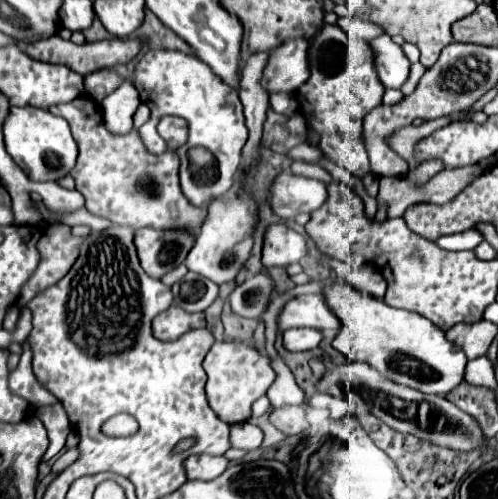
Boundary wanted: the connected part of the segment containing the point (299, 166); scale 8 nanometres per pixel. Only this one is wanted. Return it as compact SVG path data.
M295 161L293 163L293 171L297 175L303 175L303 177L311 177L311 179L321 179L325 183L332 183L333 178L331 175L317 163L305 163L305 161Z

